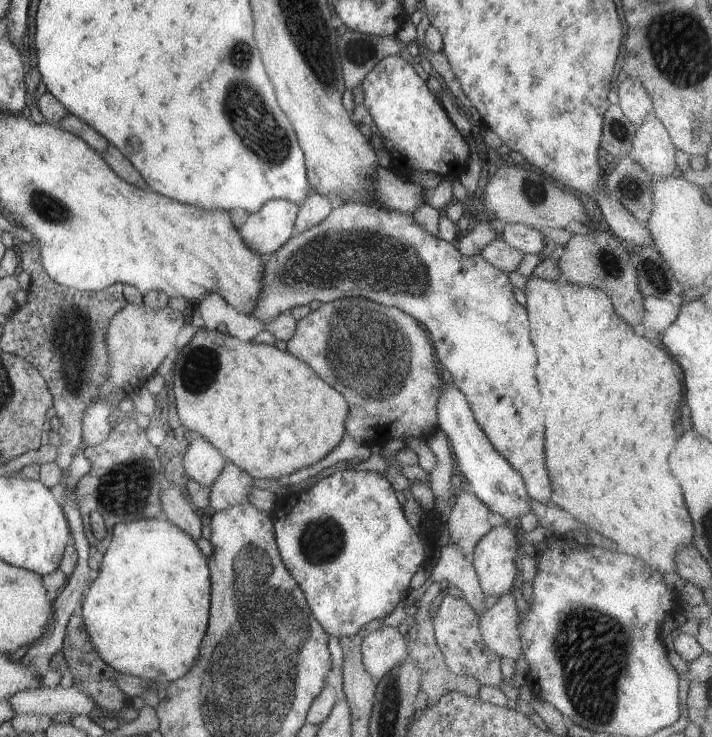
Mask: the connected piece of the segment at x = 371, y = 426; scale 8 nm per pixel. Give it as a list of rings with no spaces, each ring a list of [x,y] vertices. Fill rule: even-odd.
[[[344,297],[322,303],[317,310],[310,311],[307,316],[297,320],[294,336],[287,342],[287,351],[304,361],[326,384],[335,388],[349,404],[349,415],[345,422],[347,433],[357,442],[364,443],[366,446],[380,445],[383,448],[390,439],[401,440],[406,446],[408,438],[420,438],[427,440],[438,428],[437,404],[441,397],[441,387],[444,384],[440,373],[439,365],[434,360],[434,347],[429,337],[429,332],[423,324],[420,324],[413,316],[401,311],[396,307],[381,305],[380,303],[365,299],[364,297]]]

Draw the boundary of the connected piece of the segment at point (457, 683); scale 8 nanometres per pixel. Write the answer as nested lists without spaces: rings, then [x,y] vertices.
[[[430,617],[427,620],[420,621],[418,626],[418,638],[411,640],[407,635],[407,649],[409,658],[416,661],[423,670],[421,674],[421,688],[427,694],[425,706],[436,704],[436,701],[444,694],[450,691],[464,693],[470,697],[476,697],[479,694],[480,684],[474,678],[466,675],[454,674],[445,663],[445,656],[438,646],[435,638],[434,621]]]

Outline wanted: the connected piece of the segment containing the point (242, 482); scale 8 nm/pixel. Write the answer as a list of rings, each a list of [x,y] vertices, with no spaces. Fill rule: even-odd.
[[[227,462],[210,486],[209,504],[219,511],[250,502],[252,480],[253,478],[236,464]]]

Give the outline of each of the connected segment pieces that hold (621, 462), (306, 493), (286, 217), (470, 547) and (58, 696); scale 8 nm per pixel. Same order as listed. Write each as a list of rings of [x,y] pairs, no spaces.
[[[527,277],[525,284],[525,296],[527,305],[528,320],[530,322],[530,338],[532,344],[538,352],[538,366],[536,366],[536,376],[540,382],[540,392],[542,392],[542,404],[546,408],[546,460],[545,465],[551,480],[551,500],[560,508],[564,509],[570,517],[590,526],[598,534],[602,534],[608,540],[614,540],[618,548],[626,554],[632,554],[636,558],[644,560],[650,568],[660,571],[662,574],[674,572],[676,562],[674,562],[674,552],[682,544],[692,544],[692,520],[682,496],[680,486],[676,486],[674,478],[670,476],[670,466],[668,466],[668,456],[676,446],[676,432],[674,432],[674,414],[678,408],[678,402],[682,398],[682,386],[680,386],[680,376],[676,372],[676,364],[671,354],[659,342],[640,329],[625,323],[616,314],[612,301],[608,295],[599,288],[577,285],[570,281],[565,282],[562,278],[556,280],[544,280],[540,277]]]
[[[345,469],[307,489],[277,499],[271,514],[281,559],[304,591],[314,618],[328,635],[351,637],[358,635],[370,621],[385,619],[408,597],[411,578],[426,561],[428,546],[406,519],[395,492],[378,472]]]
[[[272,199],[240,226],[244,242],[265,258],[278,250],[292,235],[300,204],[288,199]]]
[[[466,487],[457,490],[452,503],[446,522],[450,544],[456,545],[464,554],[473,554],[480,537],[493,527],[488,521],[490,510]]]
[[[58,683],[18,691],[8,700],[18,715],[46,714],[52,717],[54,714],[66,713],[88,716],[98,707],[85,692],[74,686],[64,689]]]

